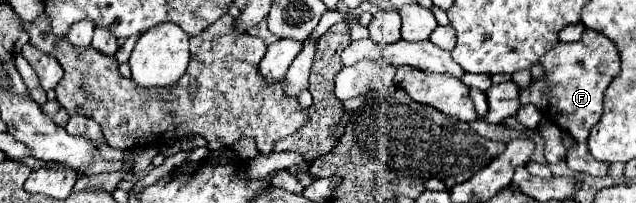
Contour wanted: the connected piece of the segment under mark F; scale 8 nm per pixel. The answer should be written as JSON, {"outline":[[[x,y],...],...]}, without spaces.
{"outline":[[[585,30],[581,40],[571,42],[571,44],[559,44],[551,54],[543,56],[543,68],[547,76],[543,80],[533,80],[529,90],[521,90],[523,98],[521,104],[535,104],[551,122],[555,122],[559,128],[567,130],[577,146],[567,154],[567,166],[573,172],[585,172],[595,177],[607,175],[609,164],[593,160],[587,146],[591,126],[599,122],[601,110],[603,110],[603,92],[605,86],[611,82],[611,72],[619,72],[619,52],[615,50],[615,44],[595,32],[595,30]]]}

